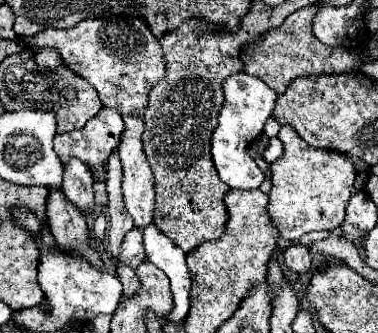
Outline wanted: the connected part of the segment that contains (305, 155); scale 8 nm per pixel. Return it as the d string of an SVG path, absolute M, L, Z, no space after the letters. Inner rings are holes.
M280 123L278 139L284 143L284 155L272 163L272 191L268 215L272 217L278 233L286 241L298 241L310 231L328 231L344 221L344 211L350 201L350 187L356 171L348 157L314 149L306 145L294 129Z

